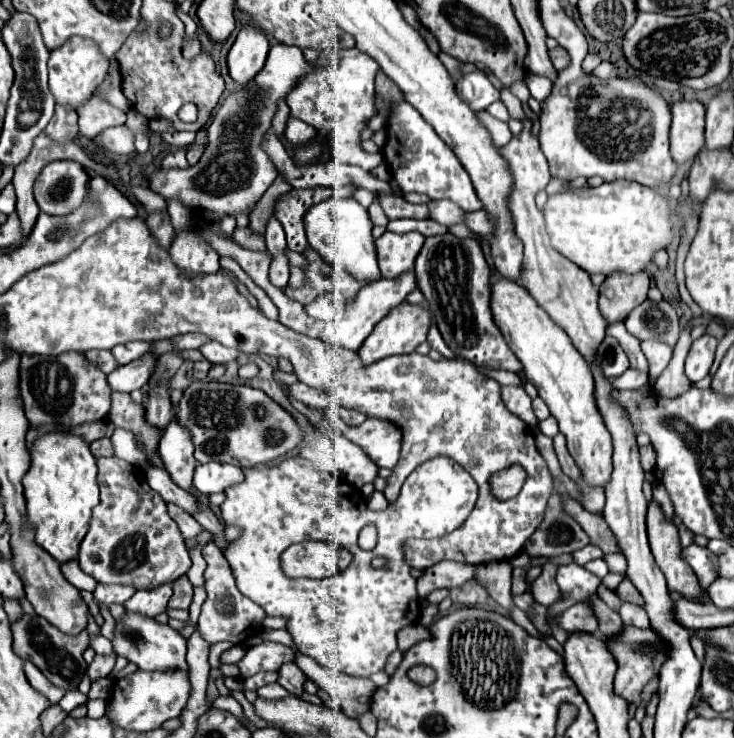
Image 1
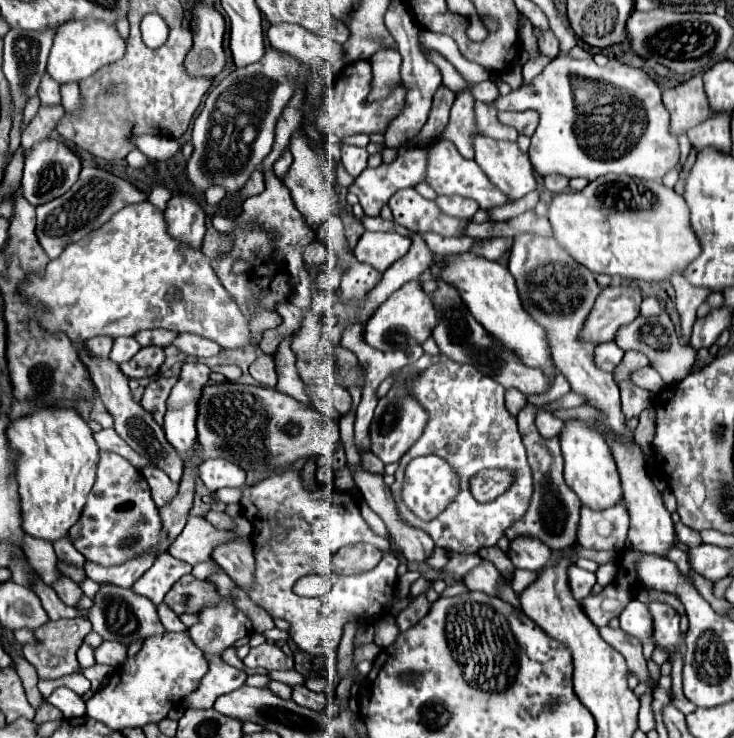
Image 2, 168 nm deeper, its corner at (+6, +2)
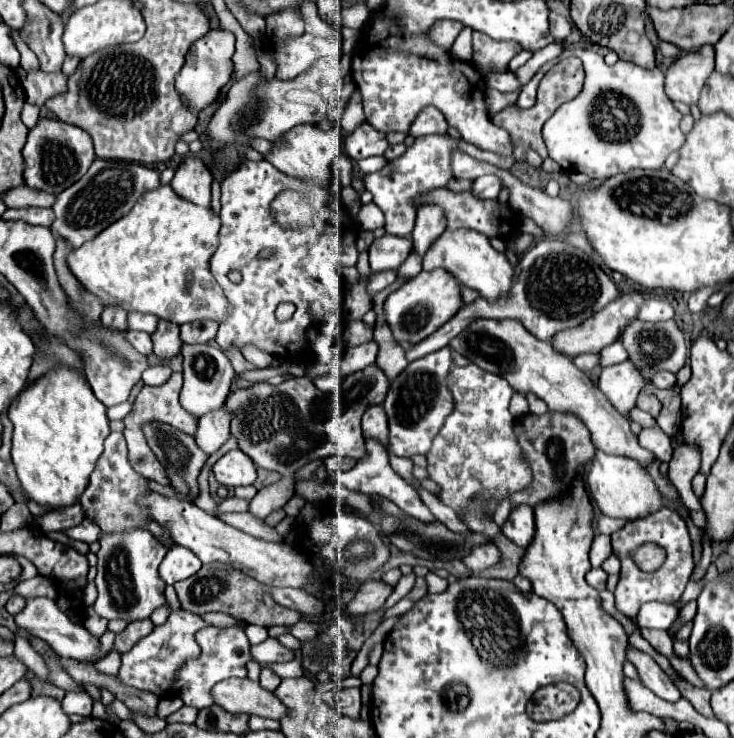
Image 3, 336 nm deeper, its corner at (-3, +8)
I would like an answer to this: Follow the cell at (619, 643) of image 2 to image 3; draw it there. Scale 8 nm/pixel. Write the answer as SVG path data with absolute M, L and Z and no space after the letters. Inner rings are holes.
M679 677L679 679L675 681L675 685L677 685L677 689L681 691L681 695L683 695L685 699L689 699L691 705L693 705L701 715L705 715L705 717L715 717L715 715L713 715L713 709L711 709L711 705L709 705L709 699L711 699L711 691L709 691L709 689L693 687L693 685L689 685L683 677Z

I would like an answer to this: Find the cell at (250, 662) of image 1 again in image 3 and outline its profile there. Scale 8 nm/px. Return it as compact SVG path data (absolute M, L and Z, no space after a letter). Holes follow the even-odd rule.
M267 637L259 645L253 645L251 653L253 653L255 661L261 663L261 665L277 663L277 661L293 661L295 659L295 653L291 649L283 647L277 639L271 639L271 637Z

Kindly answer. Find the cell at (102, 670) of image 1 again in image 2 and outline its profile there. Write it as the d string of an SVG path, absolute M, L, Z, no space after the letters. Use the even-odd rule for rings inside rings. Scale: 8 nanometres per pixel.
M104 641L96 651L96 663L100 665L110 665L110 667L120 667L126 659L126 647L122 643L112 643Z

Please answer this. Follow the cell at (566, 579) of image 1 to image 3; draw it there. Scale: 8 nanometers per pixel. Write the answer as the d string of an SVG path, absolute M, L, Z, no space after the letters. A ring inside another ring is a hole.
M591 569L587 573L587 583L591 587L595 587L597 591L603 591L605 589L605 583L607 583L607 573L603 569Z

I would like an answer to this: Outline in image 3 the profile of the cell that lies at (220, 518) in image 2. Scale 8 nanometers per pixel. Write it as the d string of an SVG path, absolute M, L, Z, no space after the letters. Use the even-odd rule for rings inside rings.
M225 513L225 515L221 515L221 521L233 525L257 539L263 539L263 541L273 541L273 543L283 541L283 537L273 527L269 527L265 521L253 517L251 513Z

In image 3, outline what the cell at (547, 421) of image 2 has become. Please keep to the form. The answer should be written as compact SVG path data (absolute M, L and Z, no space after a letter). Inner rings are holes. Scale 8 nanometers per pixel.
M523 393L523 395L525 395L525 399L527 399L527 403L529 403L529 411L531 411L533 415L541 415L541 413L547 411L545 401L541 401L535 393Z

